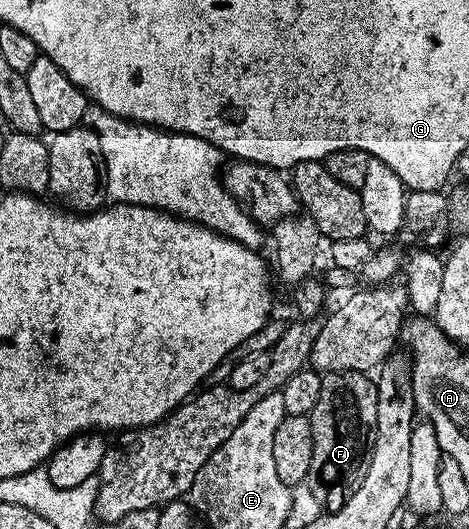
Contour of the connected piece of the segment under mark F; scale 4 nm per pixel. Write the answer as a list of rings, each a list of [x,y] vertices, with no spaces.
[[[330,373],[323,374],[322,395],[318,395],[318,404],[310,415],[312,422],[312,438],[314,439],[314,455],[310,459],[307,488],[312,488],[312,493],[325,506],[325,510],[341,509],[358,491],[362,479],[368,470],[372,458],[372,448],[378,427],[378,391],[376,382],[368,373]]]

